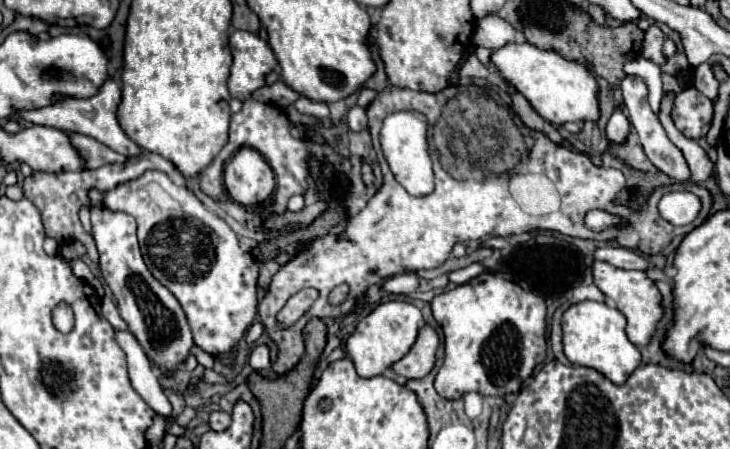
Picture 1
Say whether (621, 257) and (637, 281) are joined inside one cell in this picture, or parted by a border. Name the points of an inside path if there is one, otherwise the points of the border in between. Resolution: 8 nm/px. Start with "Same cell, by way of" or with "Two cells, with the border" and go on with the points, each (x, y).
Two cells, with the border (594, 261), (609, 262), (609, 264), (613, 264), (613, 266), (616, 266), (617, 268), (622, 268), (623, 270), (640, 270), (646, 272)

